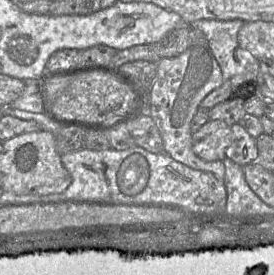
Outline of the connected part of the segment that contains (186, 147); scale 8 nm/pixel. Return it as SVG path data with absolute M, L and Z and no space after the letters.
M193 27L190 46L178 56L160 58L156 64L156 78L143 110L147 111L154 120L163 140L164 152L193 169L212 173L217 179L224 181L223 160L206 161L199 158L192 150L191 120L199 109L201 101L224 82L221 68L207 38L199 29Z

